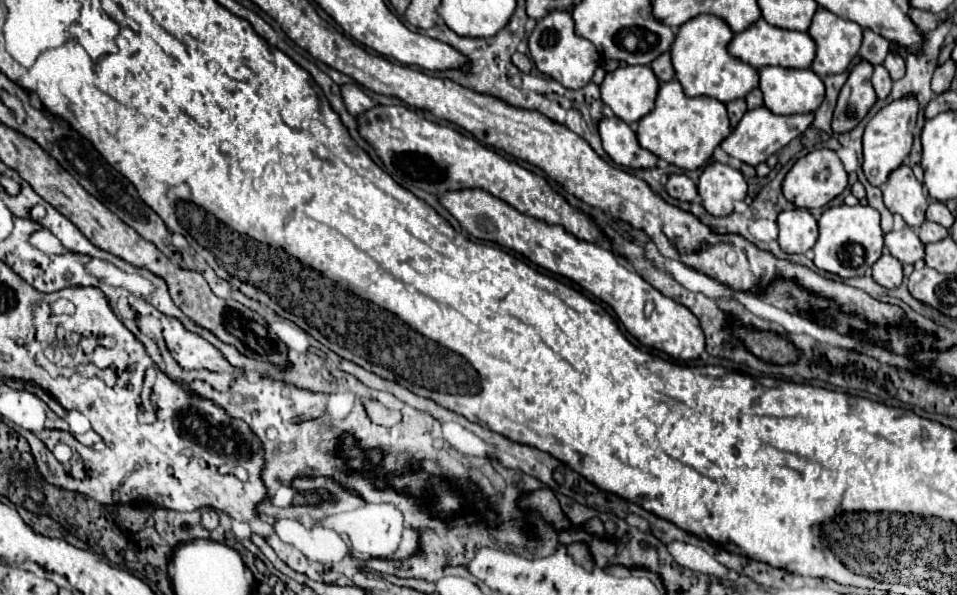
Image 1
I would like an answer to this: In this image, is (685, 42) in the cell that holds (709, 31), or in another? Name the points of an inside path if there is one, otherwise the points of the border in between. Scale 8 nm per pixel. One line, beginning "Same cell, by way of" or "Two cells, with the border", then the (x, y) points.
Same cell, by way of (705, 42)

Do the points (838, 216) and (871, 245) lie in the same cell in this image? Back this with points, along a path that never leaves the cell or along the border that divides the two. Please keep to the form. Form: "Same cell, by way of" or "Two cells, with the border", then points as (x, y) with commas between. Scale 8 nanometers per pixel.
Same cell, by way of (853, 226)

